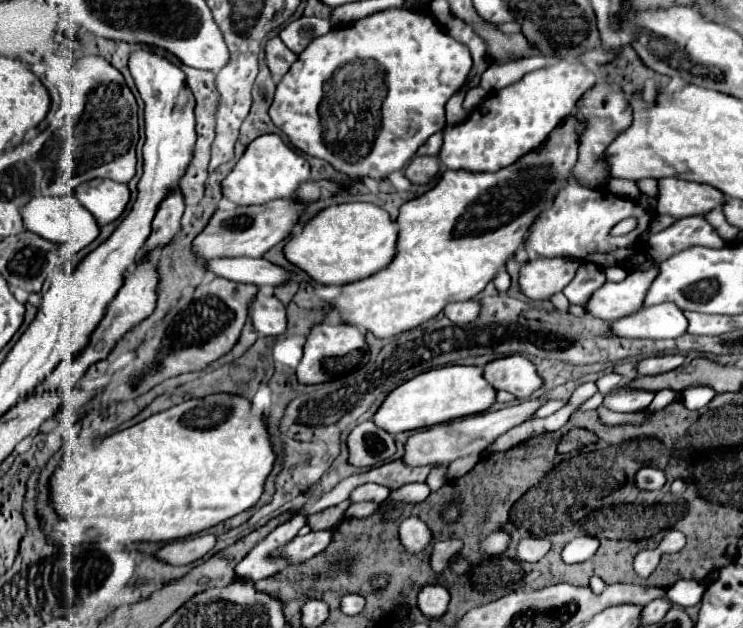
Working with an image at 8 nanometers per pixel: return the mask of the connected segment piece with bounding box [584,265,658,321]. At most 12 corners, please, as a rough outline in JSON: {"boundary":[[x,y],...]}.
{"boundary":[[658,265],[606,281],[586,313],[616,321],[642,307]]}

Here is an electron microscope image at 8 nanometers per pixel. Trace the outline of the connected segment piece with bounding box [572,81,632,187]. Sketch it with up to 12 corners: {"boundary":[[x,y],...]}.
{"boundary":[[600,81],[572,115],[578,137],[574,175],[606,185],[604,149],[630,127],[630,101]]}

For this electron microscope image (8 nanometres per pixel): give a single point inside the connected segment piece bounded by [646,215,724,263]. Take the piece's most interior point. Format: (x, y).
(690, 231)

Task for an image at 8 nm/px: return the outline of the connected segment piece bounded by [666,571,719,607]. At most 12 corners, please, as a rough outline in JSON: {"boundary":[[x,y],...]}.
{"boundary":[[718,571],[700,581],[676,581],[666,597],[680,607],[700,603]]}

